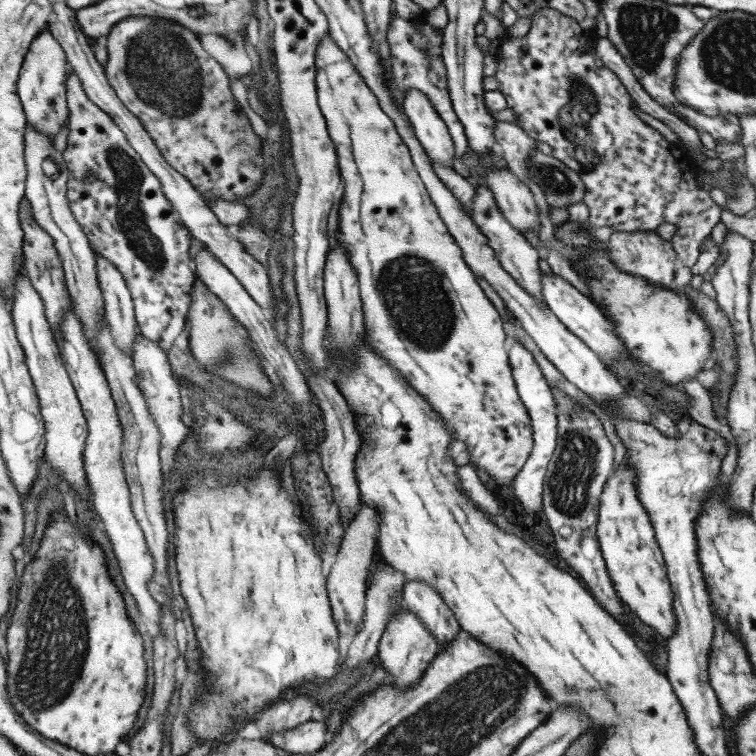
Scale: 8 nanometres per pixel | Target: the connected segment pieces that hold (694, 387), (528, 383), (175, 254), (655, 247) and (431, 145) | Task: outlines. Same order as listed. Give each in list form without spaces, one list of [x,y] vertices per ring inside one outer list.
[[[697,378],[684,382],[683,389],[693,399],[692,405],[688,408],[687,416],[692,417],[692,419],[704,427],[714,430],[739,450],[736,439],[732,436],[730,426],[717,420],[714,416],[714,403],[708,389],[703,387]]]
[[[514,339],[515,342],[508,351],[508,362],[510,363],[518,396],[530,415],[533,432],[533,448],[521,472],[516,476],[512,490],[514,490],[514,494],[518,496],[518,500],[524,504],[524,508],[528,512],[536,512],[536,510],[540,512],[543,506],[543,483],[545,474],[548,463],[557,445],[556,401],[554,400],[552,389],[548,385],[548,381],[546,381],[544,375],[542,375],[542,371],[540,371],[540,367],[538,367],[538,363],[536,363],[532,353],[518,339]]]
[[[70,70],[67,75],[66,98],[70,134],[67,137],[67,148],[62,155],[70,172],[66,198],[71,213],[80,223],[86,237],[90,239],[90,246],[94,252],[106,257],[122,273],[132,295],[138,330],[166,352],[178,342],[192,302],[190,290],[196,274],[190,256],[191,233],[181,224],[179,214],[164,196],[160,180],[142,162],[140,155],[130,146],[122,130],[106,112],[88,100],[74,70]]]
[[[614,231],[607,246],[610,261],[618,265],[621,272],[632,276],[642,276],[650,283],[658,283],[663,287],[670,287],[674,280],[679,263],[674,243],[662,239],[656,231]]]
[[[412,88],[406,92],[403,110],[430,160],[446,168],[453,168],[452,160],[456,158],[454,143],[432,102],[420,90]]]

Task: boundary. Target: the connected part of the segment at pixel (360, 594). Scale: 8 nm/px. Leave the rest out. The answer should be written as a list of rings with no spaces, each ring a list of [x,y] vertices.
[[[361,504],[356,517],[345,530],[346,535],[337,552],[337,559],[327,577],[327,593],[332,616],[340,634],[356,635],[364,623],[367,581],[371,576],[371,565],[376,560],[377,533],[380,527],[380,514],[376,508]]]

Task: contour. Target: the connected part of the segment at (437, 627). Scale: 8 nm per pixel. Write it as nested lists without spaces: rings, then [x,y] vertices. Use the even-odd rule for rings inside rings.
[[[416,579],[408,581],[404,584],[403,600],[407,608],[414,611],[428,631],[438,639],[438,651],[460,631],[460,623],[454,619],[452,609],[430,583]]]

